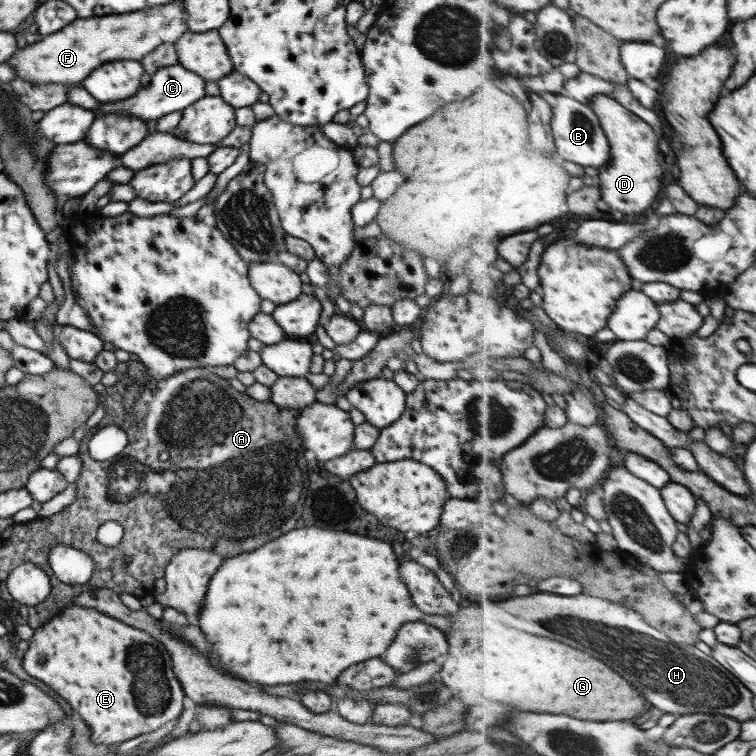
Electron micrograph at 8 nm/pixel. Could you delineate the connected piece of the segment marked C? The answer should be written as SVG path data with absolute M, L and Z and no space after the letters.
M179 64L164 66L157 69L150 75L150 81L146 86L141 85L131 97L119 100L119 104L99 104L97 110L93 109L93 114L97 117L104 115L122 115L134 117L141 121L158 120L171 112L179 112L187 108L196 100L203 97L205 92L204 80L197 76L195 72L189 72Z

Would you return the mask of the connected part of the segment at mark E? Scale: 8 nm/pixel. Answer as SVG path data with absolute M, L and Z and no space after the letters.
M71 605L36 629L28 642L21 658L23 671L49 686L81 716L91 730L90 741L95 745L123 743L139 734L153 732L182 711L184 692L171 670L168 651L148 633L120 620L93 608Z

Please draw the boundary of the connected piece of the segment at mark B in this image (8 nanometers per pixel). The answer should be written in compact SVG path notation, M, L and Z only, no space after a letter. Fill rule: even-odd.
M559 93L551 94L550 100L555 112L552 132L555 138L557 156L563 161L570 161L583 167L603 166L610 158L610 142L603 131L599 118L589 104L583 104L574 98Z

